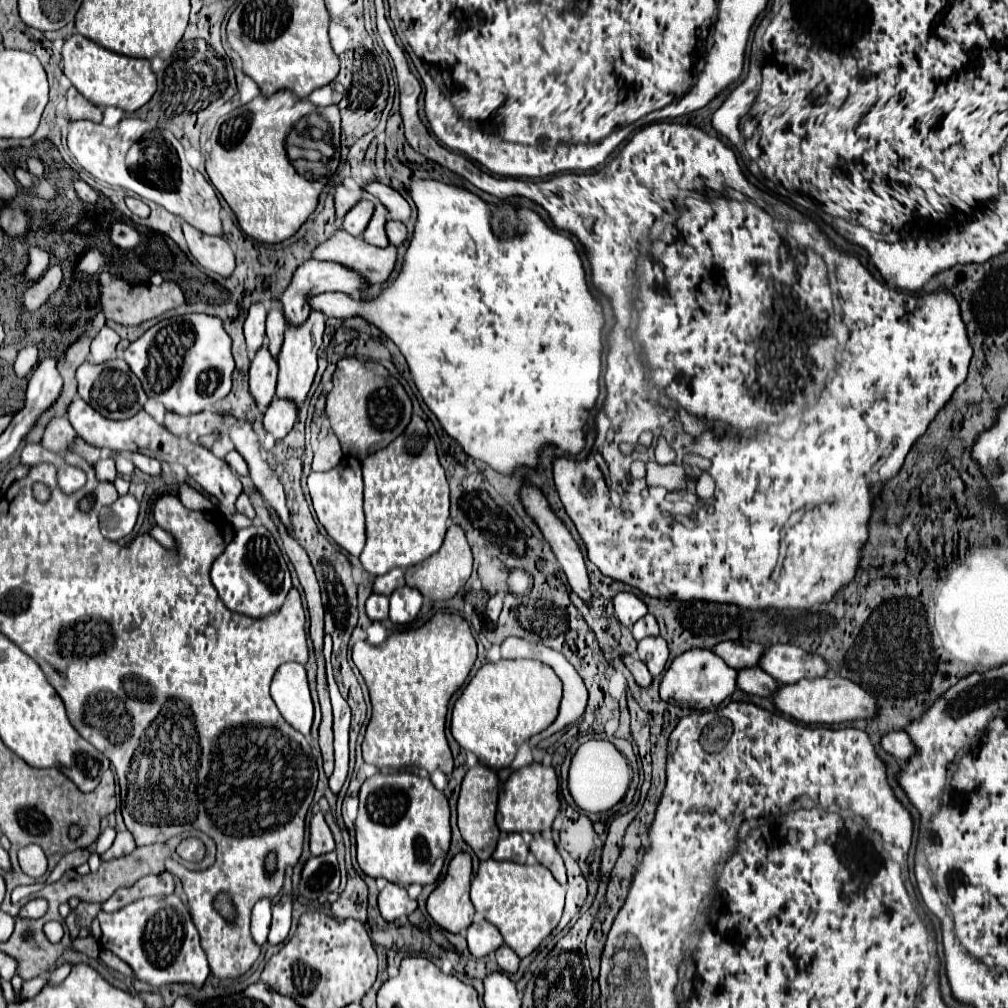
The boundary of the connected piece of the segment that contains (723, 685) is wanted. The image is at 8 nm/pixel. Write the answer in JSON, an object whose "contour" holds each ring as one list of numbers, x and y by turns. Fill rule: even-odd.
{"contour":[[693,648,683,652,671,662,671,666,667,668,661,680,659,692,661,698,669,704,693,708,693,710,705,710,711,706,719,706,727,696,735,692,735,678,737,678,737,670,729,668,719,656,715,656,709,650]]}

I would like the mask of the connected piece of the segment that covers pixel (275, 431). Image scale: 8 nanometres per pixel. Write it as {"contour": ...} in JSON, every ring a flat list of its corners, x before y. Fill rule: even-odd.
{"contour":[[275,398,265,412,263,426,267,432,275,436,275,440,281,440,291,432,295,420,297,420,297,406,293,404,293,400]]}

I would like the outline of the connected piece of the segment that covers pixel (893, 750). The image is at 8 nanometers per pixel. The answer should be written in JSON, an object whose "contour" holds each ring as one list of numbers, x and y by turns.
{"contour":[[905,732,881,734,881,748,897,760,907,760,907,756,913,756,913,744,909,744,909,736]]}

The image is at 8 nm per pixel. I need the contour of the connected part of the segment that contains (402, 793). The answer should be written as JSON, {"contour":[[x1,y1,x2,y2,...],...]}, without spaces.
{"contour":[[397,772,381,774,367,778,359,792,359,814,355,820,355,838,357,838,357,862,359,868,371,878,385,878,399,886,409,884,433,884,441,870,451,842,449,826,449,802,439,792,427,776]]}

